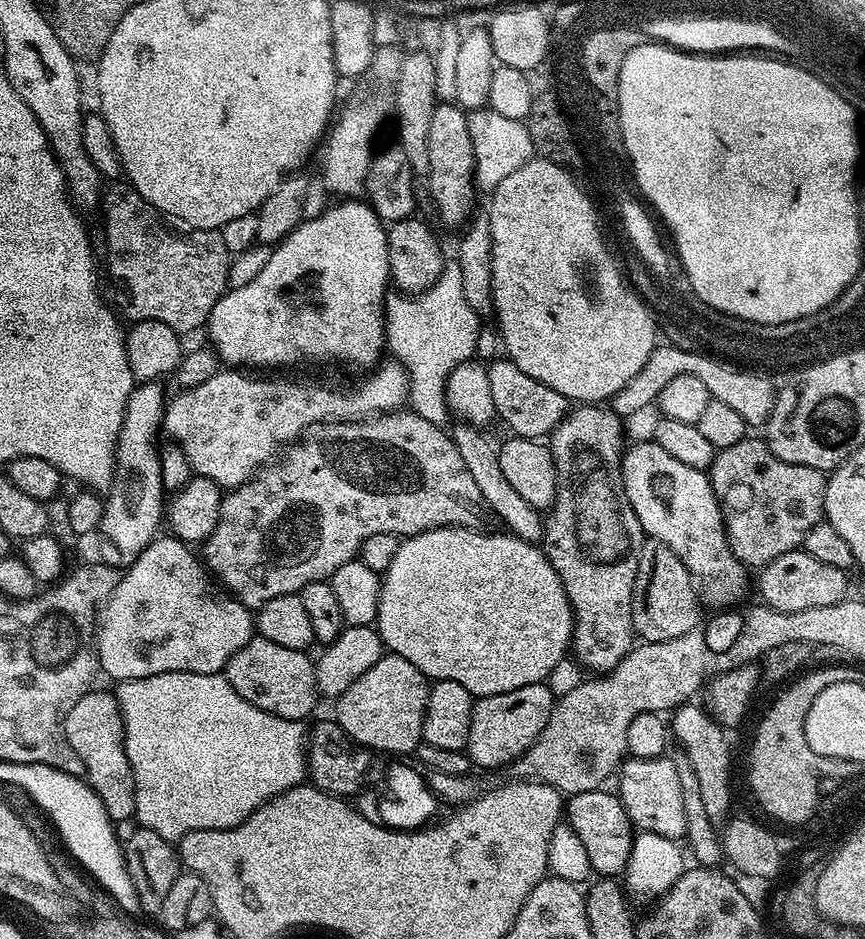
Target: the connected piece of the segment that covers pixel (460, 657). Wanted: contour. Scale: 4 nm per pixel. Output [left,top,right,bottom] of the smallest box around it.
[374,528,573,698]

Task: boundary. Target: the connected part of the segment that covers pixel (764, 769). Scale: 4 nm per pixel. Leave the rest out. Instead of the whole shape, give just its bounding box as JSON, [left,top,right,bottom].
[748,666,848,822]

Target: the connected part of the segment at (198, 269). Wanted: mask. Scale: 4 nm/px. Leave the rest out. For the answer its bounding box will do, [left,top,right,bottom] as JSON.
[102,186,230,334]

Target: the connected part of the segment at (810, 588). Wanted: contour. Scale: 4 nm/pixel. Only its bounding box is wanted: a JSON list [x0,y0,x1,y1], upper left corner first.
[759,550,849,612]

